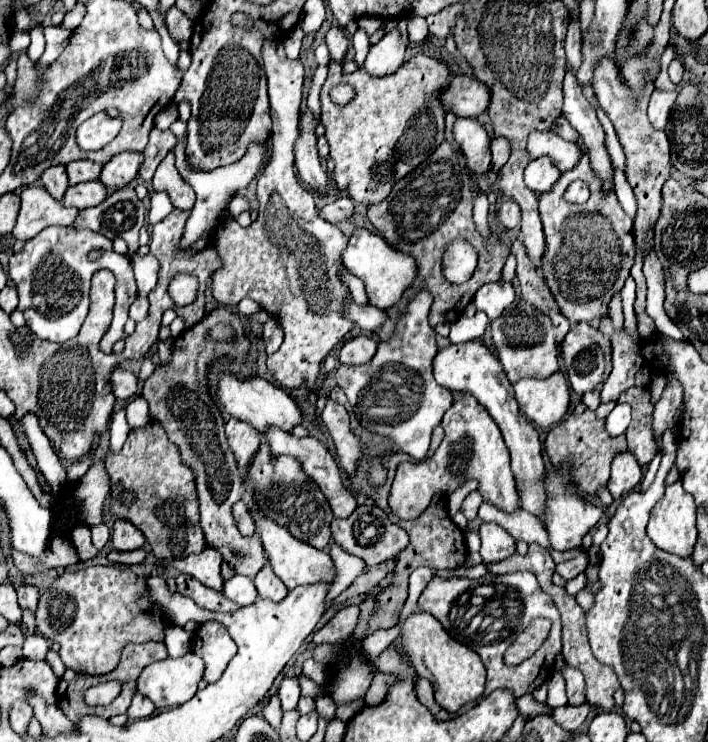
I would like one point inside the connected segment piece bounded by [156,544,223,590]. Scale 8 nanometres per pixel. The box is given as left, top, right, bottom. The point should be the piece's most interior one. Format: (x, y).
(206, 566)

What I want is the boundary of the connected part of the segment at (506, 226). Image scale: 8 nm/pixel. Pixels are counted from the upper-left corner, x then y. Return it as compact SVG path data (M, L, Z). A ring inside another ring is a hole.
M505 200L497 212L497 220L499 220L499 228L503 230L511 230L517 228L521 222L521 208L515 200Z

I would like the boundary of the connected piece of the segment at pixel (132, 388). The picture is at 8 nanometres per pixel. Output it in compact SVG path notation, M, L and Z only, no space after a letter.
M117 366L109 372L109 382L113 388L113 396L117 400L129 400L137 392L137 378L133 376L133 372L129 372L121 366Z

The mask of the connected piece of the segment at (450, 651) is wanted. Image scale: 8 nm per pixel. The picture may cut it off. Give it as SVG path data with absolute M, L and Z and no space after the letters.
M417 612L409 616L409 620L403 622L401 626L403 632L403 644L405 644L405 654L409 654L417 674L421 678L427 678L435 690L435 700L441 708L445 708L449 714L455 714L461 706L475 702L481 698L485 690L485 666L473 650L467 646L455 642L427 612Z

